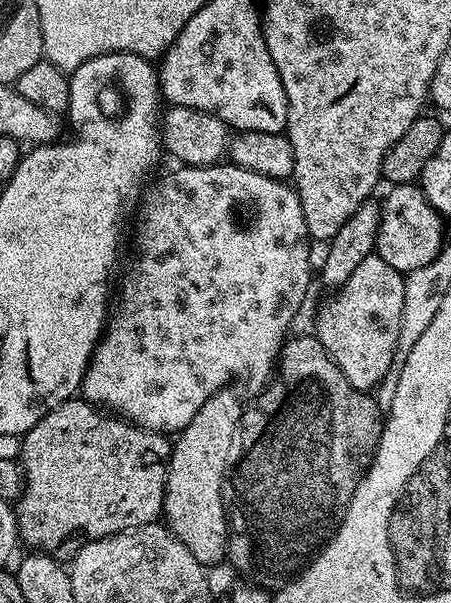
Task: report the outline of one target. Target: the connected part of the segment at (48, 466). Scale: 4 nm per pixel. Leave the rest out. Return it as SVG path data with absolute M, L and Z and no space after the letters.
M71 399L54 409L49 409L36 425L21 434L20 464L24 478L24 488L16 501L18 536L31 550L47 554L55 559L70 559L89 541L99 541L111 537L113 533L124 533L127 529L139 529L141 525L153 525L162 517L162 500L166 490L166 463L170 460L172 441L167 434L155 433L153 429L141 429L131 421L125 420L85 399Z

